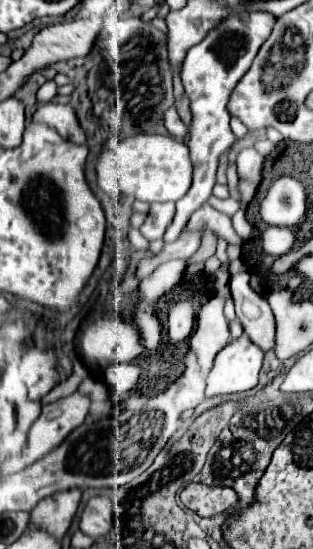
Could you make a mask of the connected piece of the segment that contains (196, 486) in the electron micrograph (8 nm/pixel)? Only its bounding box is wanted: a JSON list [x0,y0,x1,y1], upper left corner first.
[181,482,239,518]

